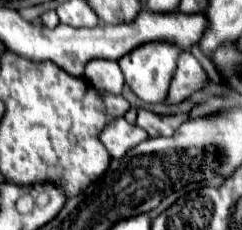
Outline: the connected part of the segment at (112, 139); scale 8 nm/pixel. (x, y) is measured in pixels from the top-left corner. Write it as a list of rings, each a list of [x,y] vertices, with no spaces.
[[[125,118],[113,120],[101,132],[101,142],[113,158],[121,158],[127,150],[131,150],[133,146],[137,146],[137,142],[143,142],[145,138],[149,138],[149,134],[137,124],[129,124]]]

